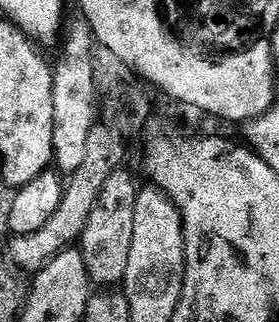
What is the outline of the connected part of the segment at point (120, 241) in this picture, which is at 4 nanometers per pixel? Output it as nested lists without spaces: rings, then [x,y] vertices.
[[[115,170],[106,178],[78,241],[78,251],[84,255],[88,277],[96,286],[119,285],[126,274],[126,262],[130,260],[130,238],[134,236],[134,206],[138,183],[126,171]]]

